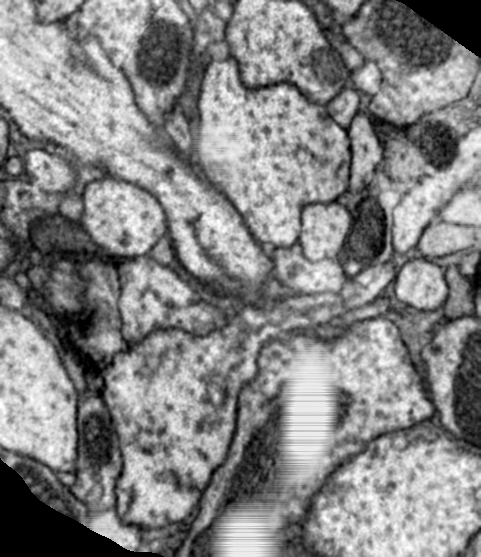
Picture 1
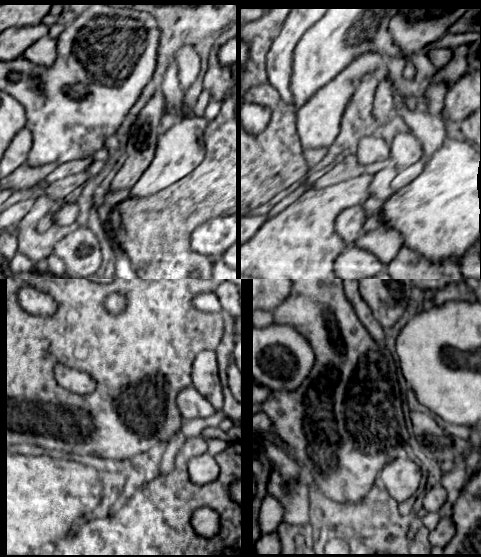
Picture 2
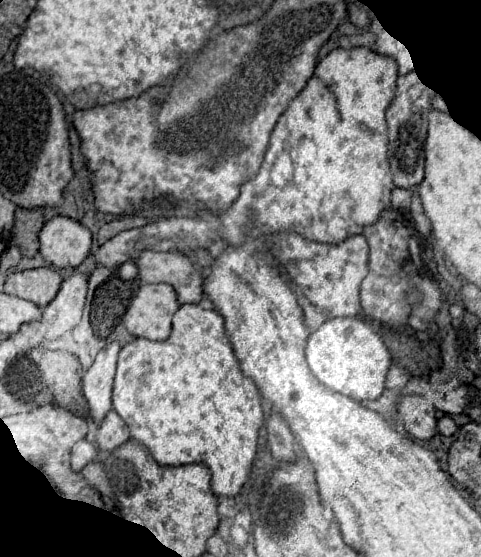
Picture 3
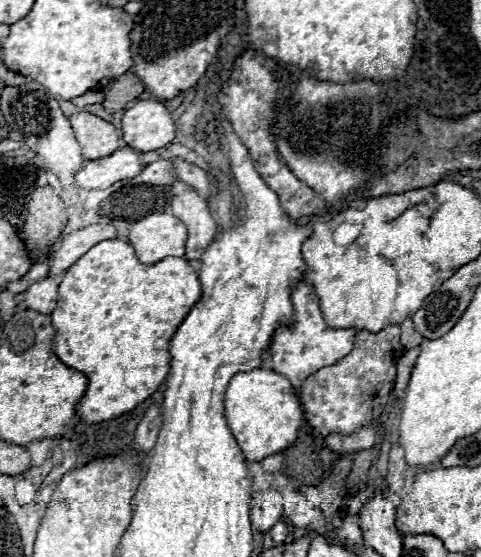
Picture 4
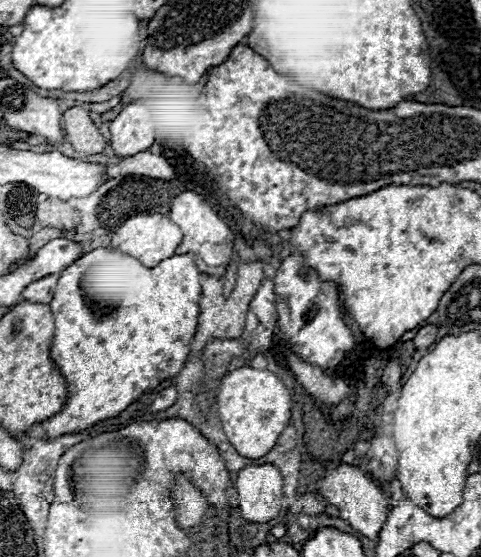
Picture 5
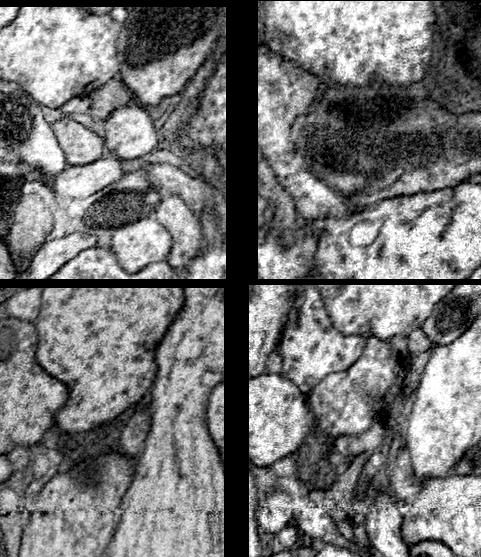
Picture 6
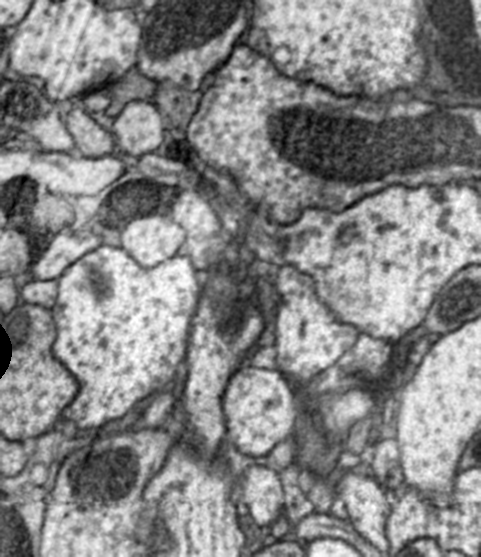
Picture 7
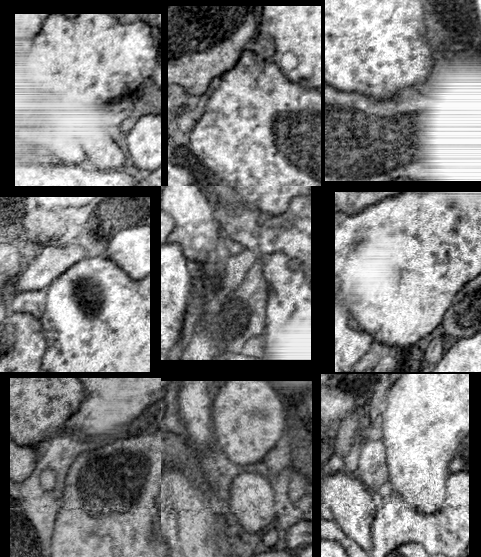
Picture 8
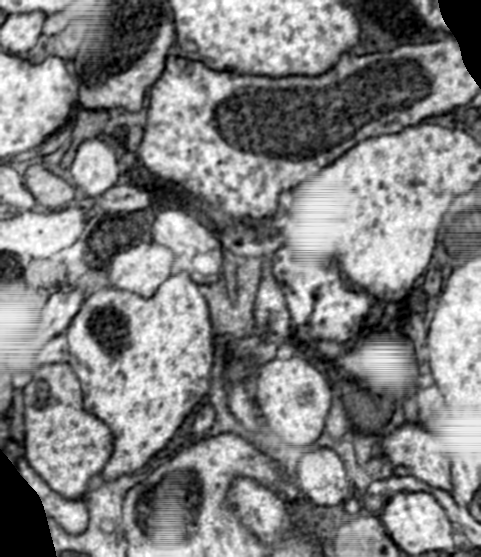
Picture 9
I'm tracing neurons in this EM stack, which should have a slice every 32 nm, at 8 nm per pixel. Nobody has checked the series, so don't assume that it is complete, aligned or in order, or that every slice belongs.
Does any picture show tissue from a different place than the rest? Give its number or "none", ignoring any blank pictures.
2

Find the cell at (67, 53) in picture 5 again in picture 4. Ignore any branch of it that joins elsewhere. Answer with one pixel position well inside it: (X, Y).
(70, 43)

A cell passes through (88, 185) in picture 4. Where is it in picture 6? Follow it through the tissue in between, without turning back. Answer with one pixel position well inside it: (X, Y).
(74, 182)

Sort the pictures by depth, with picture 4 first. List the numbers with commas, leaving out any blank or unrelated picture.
4, 6, 3, 1, 7, 8, 9, 5

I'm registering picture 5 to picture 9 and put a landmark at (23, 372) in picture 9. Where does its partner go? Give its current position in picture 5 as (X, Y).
(5, 302)

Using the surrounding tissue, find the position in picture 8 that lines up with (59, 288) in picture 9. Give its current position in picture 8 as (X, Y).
(53, 244)

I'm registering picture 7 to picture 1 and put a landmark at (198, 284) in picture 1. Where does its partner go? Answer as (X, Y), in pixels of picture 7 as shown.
(270, 310)

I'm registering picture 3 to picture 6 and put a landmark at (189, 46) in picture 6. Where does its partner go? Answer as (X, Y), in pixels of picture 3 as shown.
(45, 137)

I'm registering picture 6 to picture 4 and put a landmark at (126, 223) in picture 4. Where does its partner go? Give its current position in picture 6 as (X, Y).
(111, 229)

